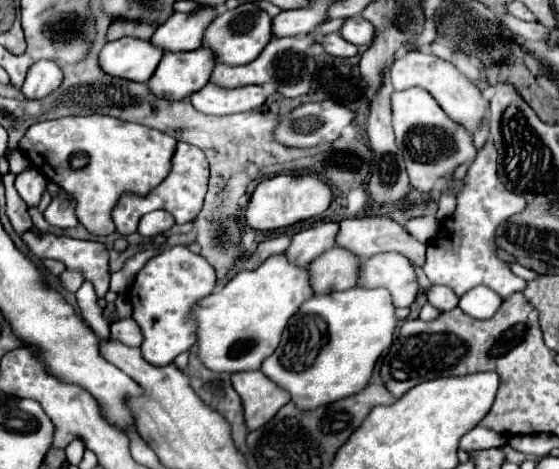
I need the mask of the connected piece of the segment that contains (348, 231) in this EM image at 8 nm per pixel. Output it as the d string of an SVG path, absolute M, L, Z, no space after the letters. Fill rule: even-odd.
M363 216L363 218L349 218L349 220L341 220L341 230L337 236L337 246L343 246L351 252L355 252L361 260L367 260L375 254L381 252L401 252L401 254L409 254L409 260L417 266L423 264L425 260L425 244L417 242L411 234L407 234L407 230L397 224L395 220L387 218L387 216Z

